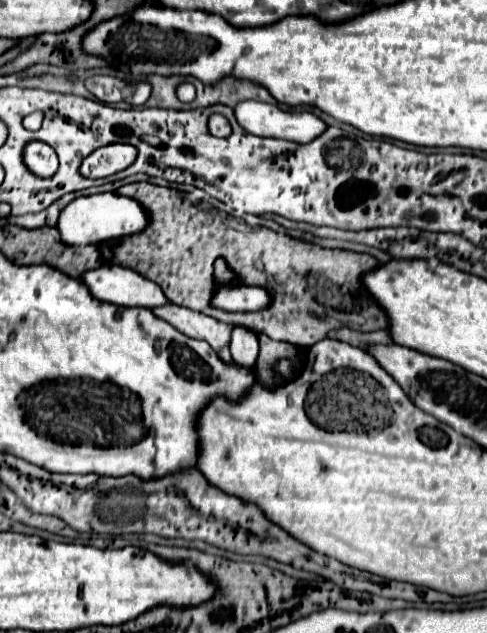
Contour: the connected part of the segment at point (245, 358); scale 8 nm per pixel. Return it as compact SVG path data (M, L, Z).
M234 327L230 337L230 353L238 365L252 367L258 357L258 335L244 327Z

